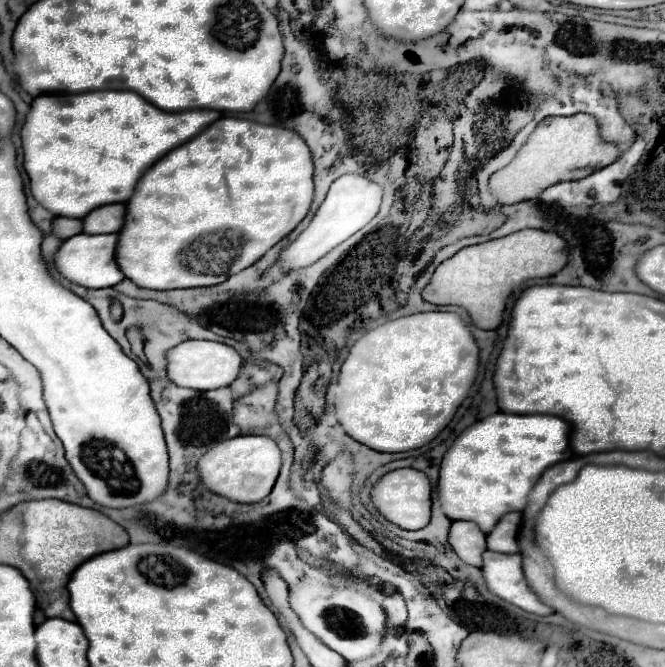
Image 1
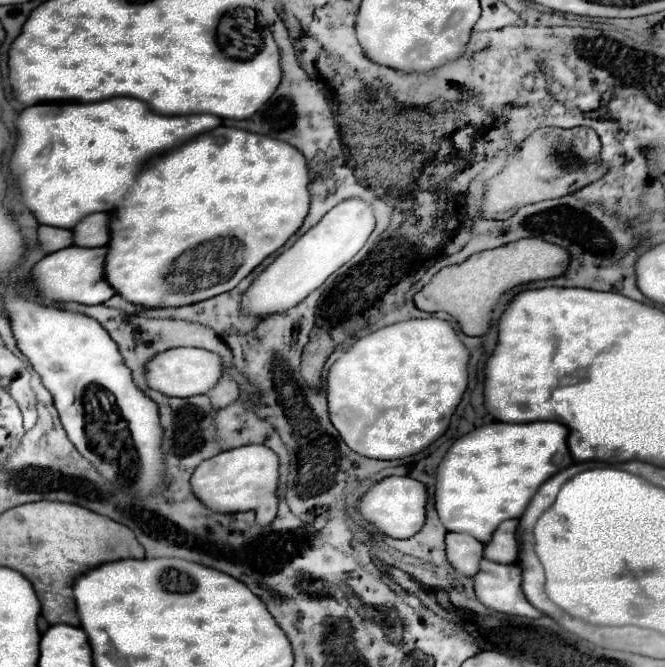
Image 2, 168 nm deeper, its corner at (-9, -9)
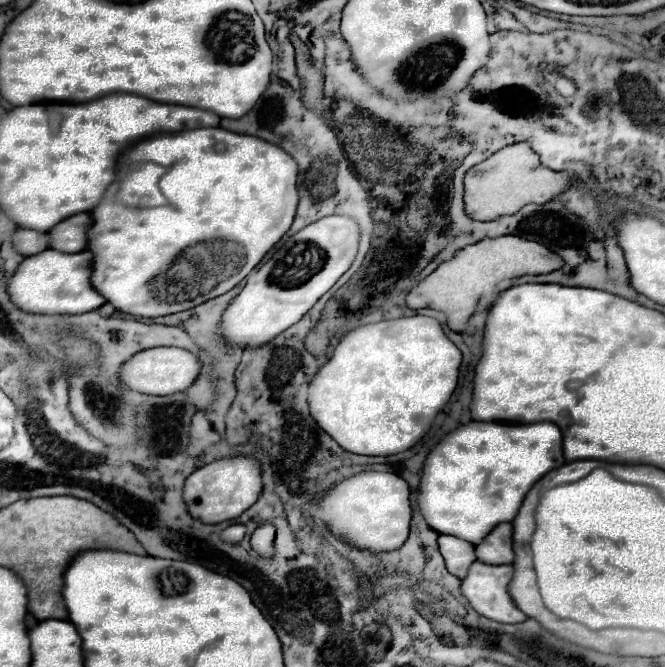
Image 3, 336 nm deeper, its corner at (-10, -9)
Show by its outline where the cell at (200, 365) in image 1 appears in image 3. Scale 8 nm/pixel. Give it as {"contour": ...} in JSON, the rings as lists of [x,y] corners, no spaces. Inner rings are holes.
{"contour":[[[148,348],[138,352],[136,356],[128,358],[118,372],[118,378],[124,386],[130,390],[142,392],[142,394],[154,394],[154,396],[168,396],[176,392],[184,392],[194,384],[194,380],[200,374],[200,362],[194,354],[182,348]]]}

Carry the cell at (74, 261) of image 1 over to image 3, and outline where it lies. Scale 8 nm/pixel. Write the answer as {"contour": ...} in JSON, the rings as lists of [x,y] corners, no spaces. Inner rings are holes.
{"contour":[[[44,250],[20,262],[12,280],[8,280],[8,296],[24,312],[32,314],[84,314],[100,308],[106,300],[90,286],[92,254],[64,254],[58,250]]]}

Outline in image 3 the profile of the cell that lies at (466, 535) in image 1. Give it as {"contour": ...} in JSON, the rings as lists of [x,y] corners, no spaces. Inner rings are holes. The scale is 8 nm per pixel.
{"contour":[[[440,536],[438,548],[440,548],[440,554],[444,556],[448,572],[458,578],[464,578],[470,564],[476,560],[474,546],[456,536]]]}

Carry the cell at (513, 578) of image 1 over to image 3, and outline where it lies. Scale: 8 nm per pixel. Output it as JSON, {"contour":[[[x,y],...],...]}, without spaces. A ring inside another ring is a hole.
{"contour":[[[472,562],[472,568],[468,568],[468,576],[460,584],[460,592],[480,616],[496,622],[516,624],[518,620],[526,620],[526,616],[516,608],[508,594],[512,572],[512,566],[490,566]]]}

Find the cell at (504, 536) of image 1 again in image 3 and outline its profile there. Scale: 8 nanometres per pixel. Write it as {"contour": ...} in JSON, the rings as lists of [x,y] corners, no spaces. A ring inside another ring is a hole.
{"contour":[[[498,524],[478,546],[476,560],[484,564],[512,564],[512,524]]]}

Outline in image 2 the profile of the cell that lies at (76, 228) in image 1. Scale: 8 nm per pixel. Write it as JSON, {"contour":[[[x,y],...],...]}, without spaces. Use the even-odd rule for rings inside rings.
{"contour":[[[41,226],[39,228],[39,242],[45,252],[57,252],[67,246],[73,246],[71,240],[71,230],[65,228],[51,228],[51,226]]]}

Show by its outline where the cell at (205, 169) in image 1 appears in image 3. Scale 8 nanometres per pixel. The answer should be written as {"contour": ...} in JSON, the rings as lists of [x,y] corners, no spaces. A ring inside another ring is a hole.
{"contour":[[[196,128],[196,130],[188,130],[188,132],[158,132],[158,136],[146,136],[144,140],[138,140],[136,144],[128,146],[122,154],[120,160],[128,160],[128,162],[156,162],[164,168],[168,168],[168,172],[164,174],[164,178],[160,180],[160,190],[166,196],[168,204],[166,206],[156,206],[156,208],[128,208],[124,204],[118,202],[102,202],[98,204],[92,212],[92,226],[88,230],[88,248],[94,256],[94,270],[92,270],[92,286],[96,288],[96,292],[100,292],[106,302],[110,302],[116,310],[126,312],[126,314],[134,314],[134,316],[168,316],[168,314],[176,314],[182,310],[190,310],[198,304],[204,304],[210,298],[216,298],[228,290],[232,290],[240,280],[244,280],[250,270],[262,260],[262,256],[286,234],[286,230],[290,228],[294,214],[296,214],[296,206],[298,206],[298,190],[296,190],[296,174],[298,174],[298,166],[294,162],[294,158],[290,154],[286,154],[284,150],[280,150],[276,144],[264,142],[256,136],[246,136],[246,134],[236,134],[224,128]]]}

